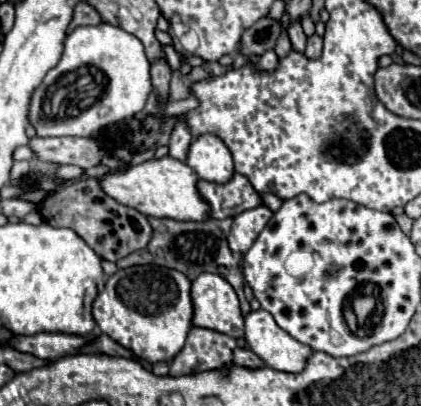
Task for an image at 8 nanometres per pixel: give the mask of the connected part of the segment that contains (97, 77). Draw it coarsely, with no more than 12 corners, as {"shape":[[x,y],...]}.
{"shape":[[137,36],[65,38],[35,90],[37,136],[97,136],[151,90]]}

